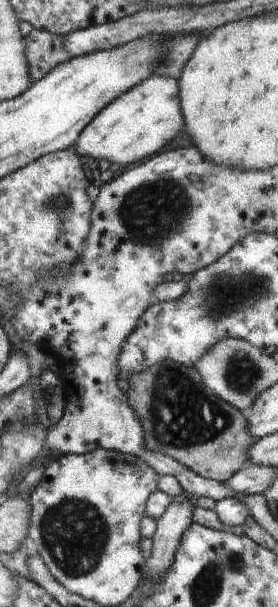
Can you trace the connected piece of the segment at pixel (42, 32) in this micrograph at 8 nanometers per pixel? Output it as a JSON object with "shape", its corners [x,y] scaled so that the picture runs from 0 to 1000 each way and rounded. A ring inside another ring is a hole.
{"shape":[[[115,48],[97,63],[97,102],[112,119],[112,137],[147,132],[187,112],[255,99],[227,79],[227,58],[162,48]]]}

